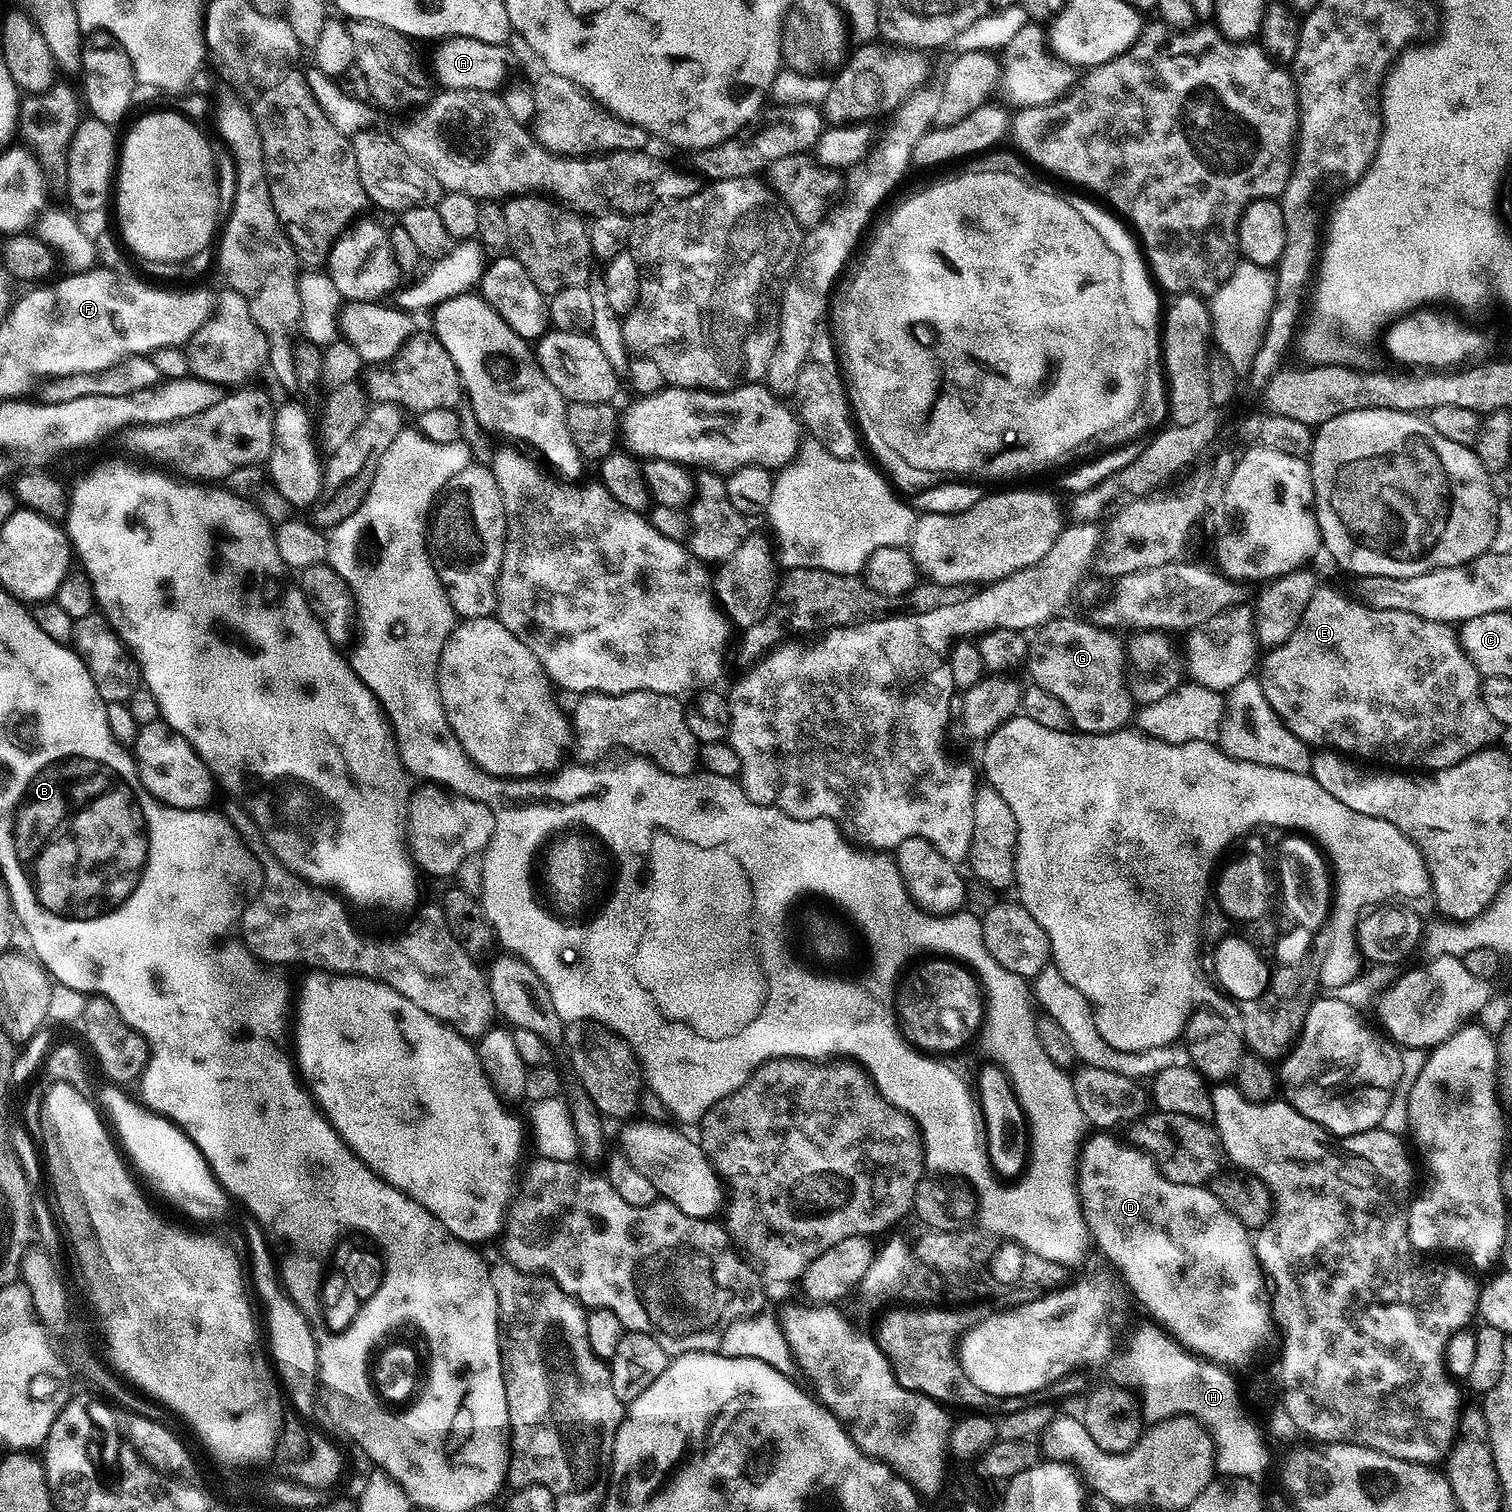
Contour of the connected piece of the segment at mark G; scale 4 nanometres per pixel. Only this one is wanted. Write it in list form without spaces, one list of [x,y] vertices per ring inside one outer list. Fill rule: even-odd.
[[[1057,618],[1049,619],[1047,624],[1040,625],[1035,629],[1034,635],[1031,637],[1028,645],[1028,654],[1026,657],[1026,668],[1028,664],[1028,672],[1031,683],[1038,685],[1042,690],[1047,690],[1049,694],[1054,694],[1054,698],[1058,698],[1058,702],[1062,702],[1062,706],[1066,706],[1066,711],[1069,712],[1072,719],[1072,726],[1075,731],[1083,734],[1085,732],[1119,732],[1125,727],[1124,724],[1133,719],[1134,705],[1131,697],[1128,695],[1126,689],[1126,648],[1113,631],[1103,629],[1099,626],[1095,626],[1093,623],[1082,624],[1078,620],[1056,620]]]

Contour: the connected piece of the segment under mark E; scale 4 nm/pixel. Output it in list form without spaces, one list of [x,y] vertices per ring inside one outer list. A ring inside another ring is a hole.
[[[1324,586],[1317,587],[1310,602],[1306,602],[1306,610],[1302,610],[1302,618],[1298,622],[1294,634],[1290,634],[1290,638],[1286,638],[1286,642],[1282,642],[1282,646],[1263,653],[1258,664],[1258,679],[1262,694],[1265,695],[1269,706],[1273,708],[1274,714],[1293,735],[1307,746],[1316,750],[1335,750],[1341,754],[1347,754],[1349,757],[1359,758],[1361,761],[1377,760],[1380,763],[1377,765],[1391,766],[1396,770],[1449,768],[1462,762],[1467,756],[1479,752],[1480,749],[1489,747],[1495,741],[1492,739],[1502,732],[1502,725],[1488,713],[1486,706],[1480,700],[1482,677],[1476,667],[1468,661],[1468,657],[1460,651],[1457,637],[1449,625],[1440,624],[1436,620],[1418,618],[1418,614],[1406,614],[1406,610],[1378,610],[1370,607],[1369,604],[1359,602],[1351,604],[1342,595],[1336,594],[1332,589],[1324,588]]]

